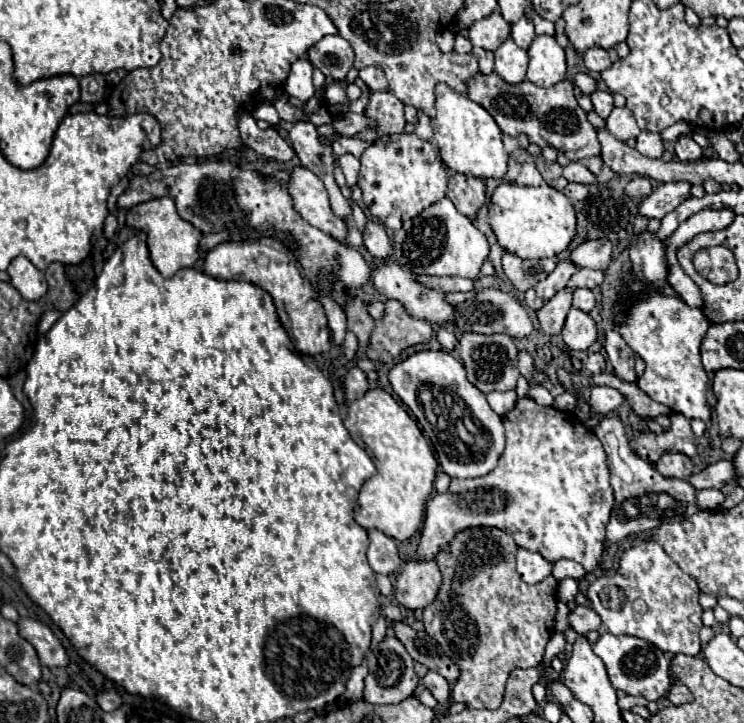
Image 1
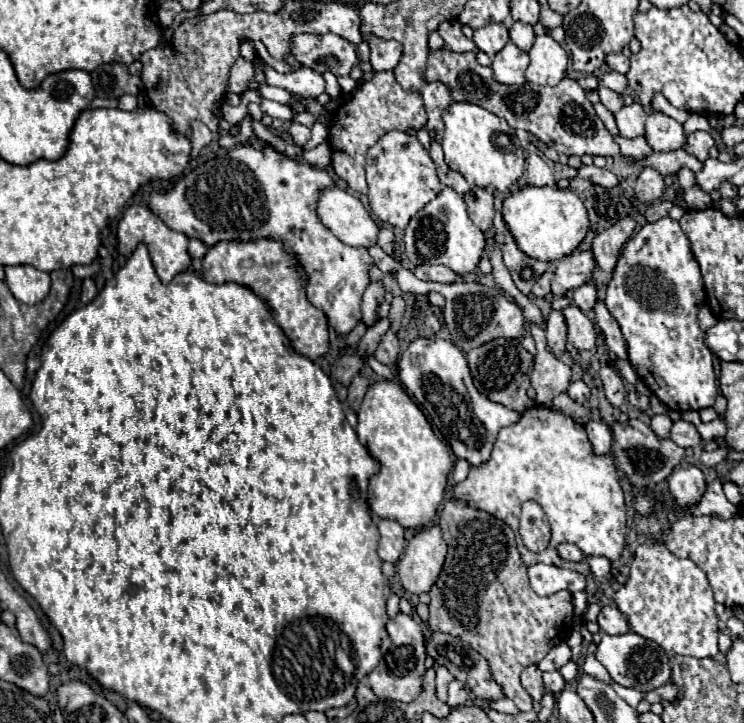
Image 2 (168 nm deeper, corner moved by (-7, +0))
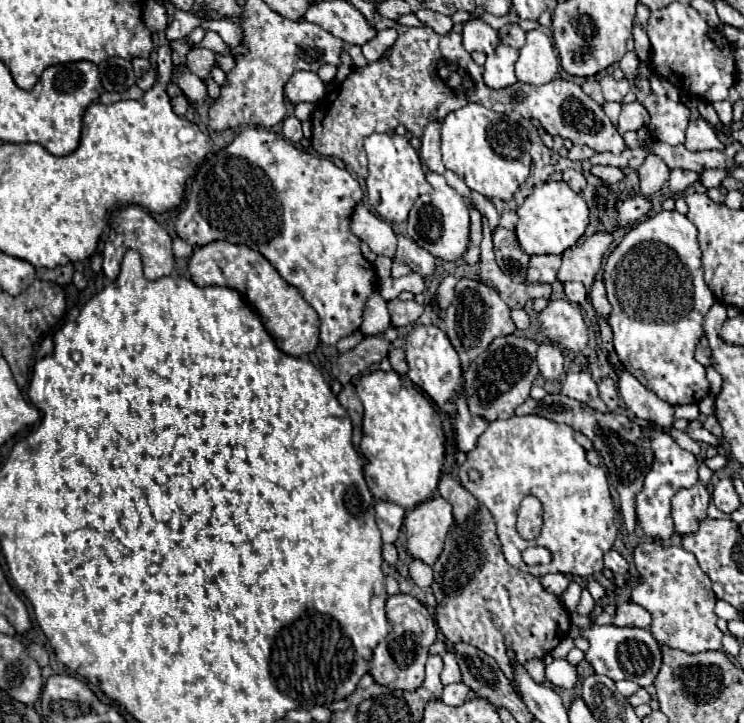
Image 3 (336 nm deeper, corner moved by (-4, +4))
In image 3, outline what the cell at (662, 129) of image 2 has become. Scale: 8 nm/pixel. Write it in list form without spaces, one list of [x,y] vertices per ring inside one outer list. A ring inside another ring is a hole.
[[[649,94],[643,102],[649,112],[649,132],[655,140],[667,144],[683,144],[689,122],[689,108],[681,102],[671,102],[665,96]]]

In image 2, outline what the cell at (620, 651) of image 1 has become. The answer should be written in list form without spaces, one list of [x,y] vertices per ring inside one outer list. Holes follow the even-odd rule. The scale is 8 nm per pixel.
[[[626,632],[620,636],[602,634],[602,642],[596,648],[596,660],[610,672],[610,676],[618,684],[640,692],[650,692],[670,680],[670,660],[666,652],[656,642],[642,638],[636,632]]]

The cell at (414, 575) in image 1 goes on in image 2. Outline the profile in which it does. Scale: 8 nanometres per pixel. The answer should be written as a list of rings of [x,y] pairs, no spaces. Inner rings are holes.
[[[440,526],[420,528],[396,564],[402,586],[412,594],[428,592],[438,580],[444,558],[446,544]]]

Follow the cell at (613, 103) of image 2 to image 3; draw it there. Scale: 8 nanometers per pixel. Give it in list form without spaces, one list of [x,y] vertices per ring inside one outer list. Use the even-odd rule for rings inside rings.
[[[605,76],[601,78],[601,88],[607,102],[621,102],[623,96],[631,90],[631,84],[627,80],[615,80],[613,76]]]

